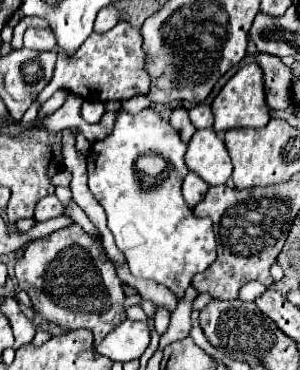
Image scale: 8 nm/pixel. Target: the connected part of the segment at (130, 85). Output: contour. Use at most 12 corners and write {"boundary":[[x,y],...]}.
{"boundary":[[128,23],[92,33],[58,59],[24,113],[60,87],[86,101],[148,93],[142,35]]}

